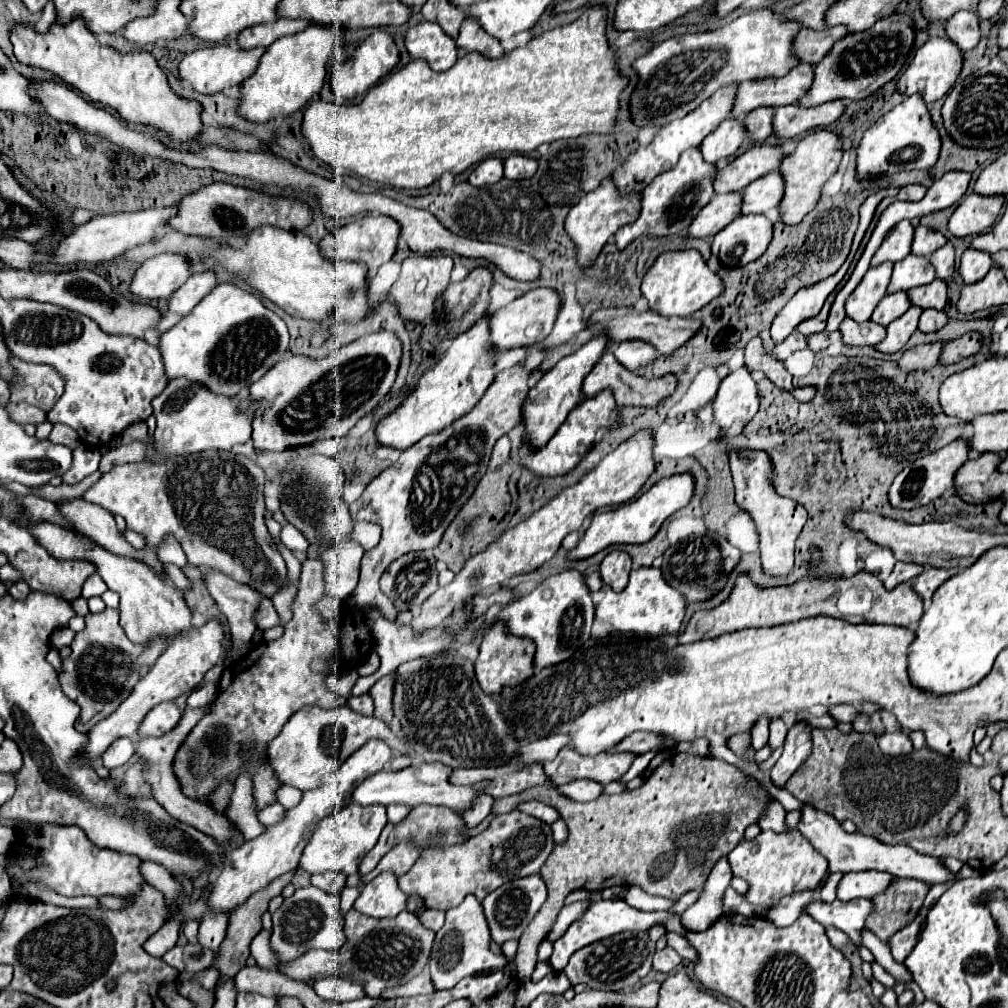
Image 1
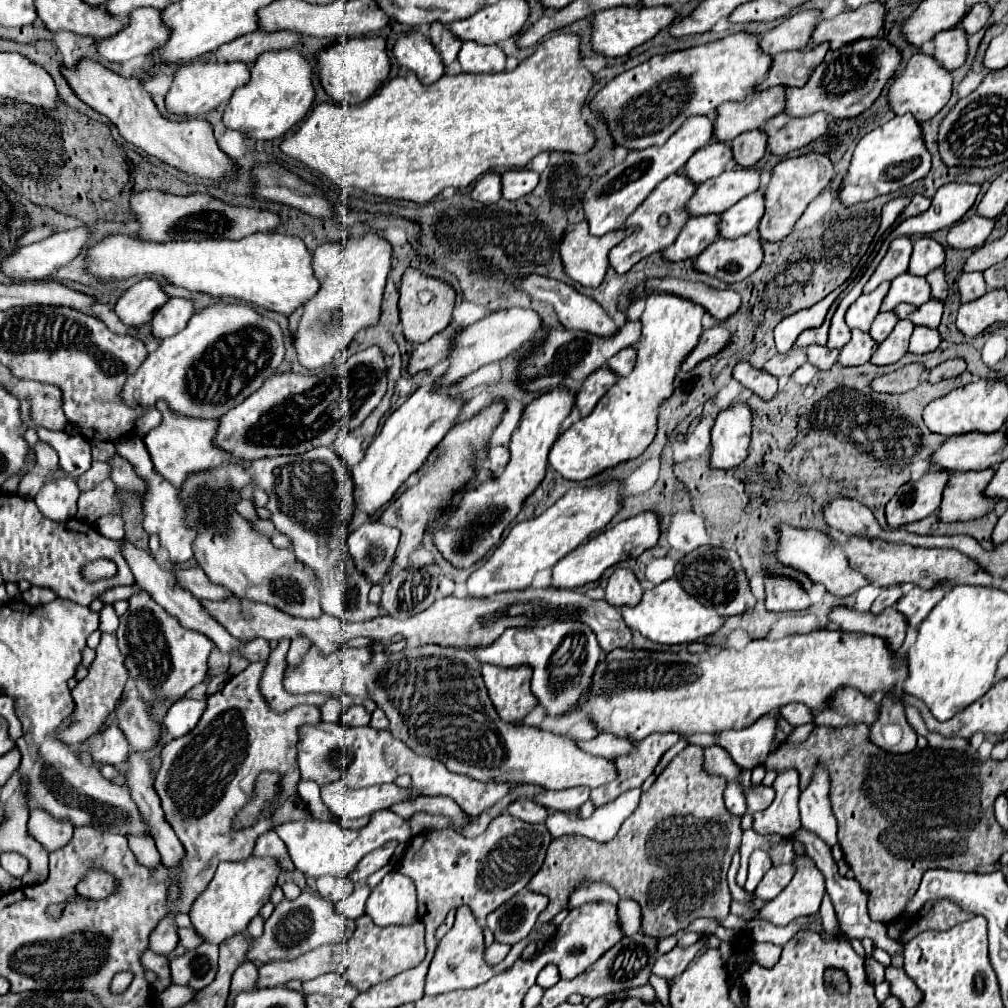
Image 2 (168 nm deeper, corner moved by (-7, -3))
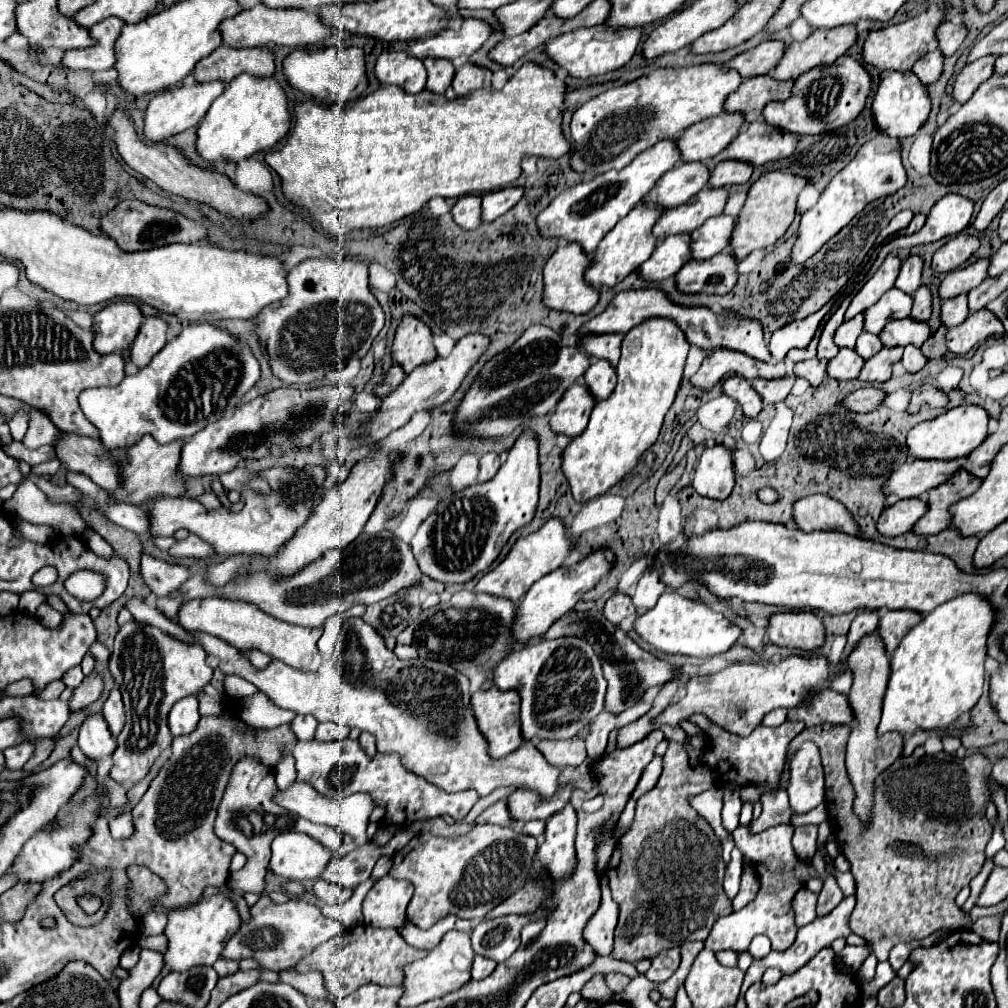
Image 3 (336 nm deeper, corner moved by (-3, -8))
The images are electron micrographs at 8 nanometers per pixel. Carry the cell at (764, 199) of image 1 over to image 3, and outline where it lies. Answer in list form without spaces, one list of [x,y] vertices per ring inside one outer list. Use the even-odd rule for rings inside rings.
[[[717,215],[705,221],[691,233],[691,253],[695,259],[709,259],[721,251],[731,249],[731,235],[737,225],[733,215]]]

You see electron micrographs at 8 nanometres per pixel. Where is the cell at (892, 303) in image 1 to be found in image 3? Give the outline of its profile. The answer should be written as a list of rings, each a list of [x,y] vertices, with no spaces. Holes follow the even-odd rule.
[[[863,331],[863,333],[859,335],[859,339],[857,339],[857,345],[855,345],[857,353],[859,353],[861,357],[865,357],[865,359],[873,357],[881,347],[883,347],[883,343],[881,343],[879,335],[869,333],[869,331]]]

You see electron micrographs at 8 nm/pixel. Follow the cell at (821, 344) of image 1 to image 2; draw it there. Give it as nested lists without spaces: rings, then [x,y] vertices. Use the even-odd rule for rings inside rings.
[[[807,346],[807,360],[819,368],[819,370],[829,370],[837,362],[839,350],[831,350],[827,346]]]

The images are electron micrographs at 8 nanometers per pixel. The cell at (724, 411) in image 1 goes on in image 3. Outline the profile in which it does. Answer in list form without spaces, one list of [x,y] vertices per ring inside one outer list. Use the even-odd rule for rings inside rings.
[[[725,443],[705,447],[691,485],[703,497],[725,499],[735,485],[733,449],[729,449]]]

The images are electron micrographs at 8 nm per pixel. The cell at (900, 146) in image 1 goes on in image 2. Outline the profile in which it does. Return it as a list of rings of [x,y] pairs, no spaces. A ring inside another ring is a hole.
[[[911,114],[895,116],[887,124],[865,134],[851,158],[849,170],[841,184],[841,204],[855,206],[857,202],[869,202],[881,194],[891,194],[903,186],[913,184],[931,170],[931,154],[921,138],[921,128]]]

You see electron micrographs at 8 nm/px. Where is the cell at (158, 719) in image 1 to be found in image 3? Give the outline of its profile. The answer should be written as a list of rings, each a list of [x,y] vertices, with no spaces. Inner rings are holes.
[[[183,697],[181,701],[177,701],[169,713],[169,729],[171,735],[185,735],[189,731],[195,731],[197,723],[199,723],[199,705],[197,705],[197,697]]]

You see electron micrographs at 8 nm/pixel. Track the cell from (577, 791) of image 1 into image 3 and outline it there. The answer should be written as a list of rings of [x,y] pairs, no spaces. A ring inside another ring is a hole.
[[[517,789],[509,795],[507,803],[509,803],[509,811],[513,819],[517,821],[531,821],[531,819],[547,821],[565,805],[569,805],[569,799],[571,799],[569,789],[559,791],[557,795],[553,795],[553,799],[541,799],[541,795],[537,795],[535,791]]]

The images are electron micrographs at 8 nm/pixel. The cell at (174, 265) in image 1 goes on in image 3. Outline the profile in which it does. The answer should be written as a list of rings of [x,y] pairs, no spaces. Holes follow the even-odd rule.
[[[121,299],[117,303],[107,305],[93,317],[95,351],[105,355],[127,349],[135,341],[141,323],[143,323],[143,313],[135,301]]]

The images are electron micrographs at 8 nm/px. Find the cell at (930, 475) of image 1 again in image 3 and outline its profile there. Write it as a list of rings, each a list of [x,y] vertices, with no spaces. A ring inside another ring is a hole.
[[[915,497],[901,499],[881,513],[877,521],[877,529],[881,535],[887,535],[887,537],[903,535],[905,531],[913,529],[913,525],[917,523],[919,517],[925,515],[925,511],[927,511],[927,501],[915,499]]]

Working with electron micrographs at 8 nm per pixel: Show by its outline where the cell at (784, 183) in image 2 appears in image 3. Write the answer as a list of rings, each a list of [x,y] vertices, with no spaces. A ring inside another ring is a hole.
[[[771,171],[771,173],[765,173],[761,179],[757,179],[749,189],[749,197],[739,213],[737,227],[733,231],[733,239],[731,239],[733,255],[737,255],[737,259],[743,259],[755,249],[765,249],[773,245],[795,219],[797,197],[801,189],[807,185],[809,185],[809,179],[801,175],[789,175],[783,171]]]

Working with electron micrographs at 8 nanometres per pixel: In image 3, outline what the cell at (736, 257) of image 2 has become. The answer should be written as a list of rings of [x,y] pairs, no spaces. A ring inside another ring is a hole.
[[[721,251],[711,259],[689,261],[675,275],[677,287],[685,293],[729,293],[737,283],[737,259],[733,253]]]

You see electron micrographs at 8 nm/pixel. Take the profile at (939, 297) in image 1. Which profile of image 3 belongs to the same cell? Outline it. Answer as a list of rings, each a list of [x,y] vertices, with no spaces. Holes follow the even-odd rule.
[[[913,317],[905,319],[893,319],[889,321],[883,331],[879,333],[881,341],[885,347],[895,347],[895,345],[917,345],[921,347],[923,341],[929,337],[931,327],[927,321],[917,321]]]

